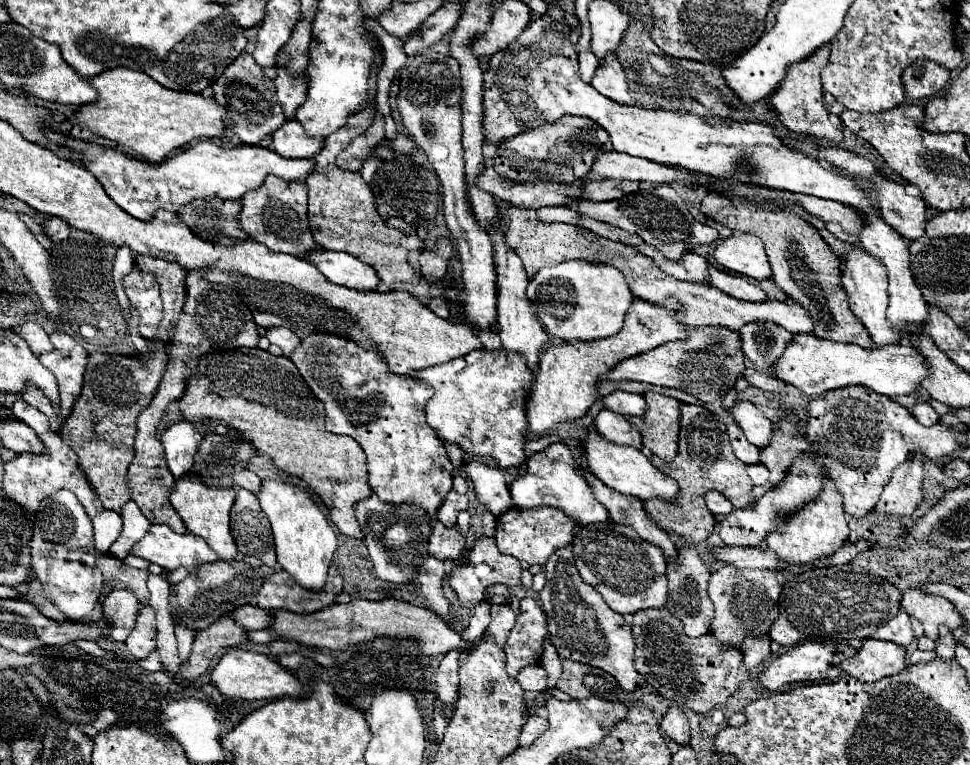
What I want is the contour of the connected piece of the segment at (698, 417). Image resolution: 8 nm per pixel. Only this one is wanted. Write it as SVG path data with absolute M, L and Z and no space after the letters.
M689 403L681 405L681 417L685 417L685 425L681 427L681 433L679 433L677 457L669 463L661 463L661 459L655 455L651 457L651 463L659 471L673 477L679 483L679 501L675 501L675 505L667 505L667 501L643 501L643 507L661 529L673 531L685 543L695 545L705 541L715 527L715 519L705 509L705 501L703 501L703 495L707 491L711 489L721 491L733 503L735 509L751 507L755 503L755 497L751 493L753 481L747 475L747 465L733 455L725 423L721 423L719 417L713 415L709 409L699 405L689 405Z

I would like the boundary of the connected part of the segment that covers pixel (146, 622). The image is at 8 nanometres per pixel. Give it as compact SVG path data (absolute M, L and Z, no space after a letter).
M143 605L137 617L137 625L125 641L129 653L135 659L145 659L149 653L155 651L155 635L155 611L149 605Z

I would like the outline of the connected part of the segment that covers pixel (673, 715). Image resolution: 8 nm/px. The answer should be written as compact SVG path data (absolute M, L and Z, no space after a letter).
M671 705L667 709L667 713L665 713L663 721L661 721L661 729L669 739L673 739L673 741L677 741L681 745L689 743L689 721L687 721L687 715L685 715L685 711L681 707Z

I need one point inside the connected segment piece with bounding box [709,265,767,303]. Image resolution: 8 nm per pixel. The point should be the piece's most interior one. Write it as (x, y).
(736, 286)

